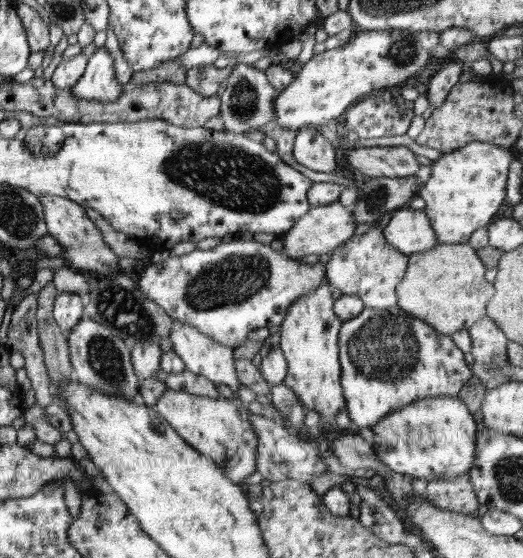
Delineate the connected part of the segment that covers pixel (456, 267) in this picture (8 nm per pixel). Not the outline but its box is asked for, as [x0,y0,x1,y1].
[396,243,495,336]

